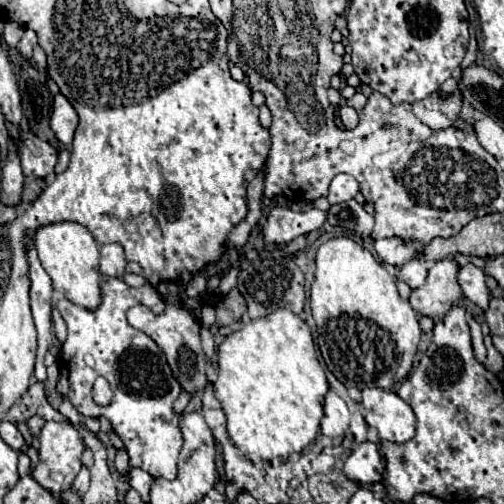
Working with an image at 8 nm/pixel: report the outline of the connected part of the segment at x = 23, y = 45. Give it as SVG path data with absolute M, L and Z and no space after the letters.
M27 29L25 31L25 35L21 37L21 41L19 41L19 45L17 45L17 49L25 55L25 57L31 57L31 51L33 51L33 45L37 43L37 37L35 37L35 31L31 31L31 29Z

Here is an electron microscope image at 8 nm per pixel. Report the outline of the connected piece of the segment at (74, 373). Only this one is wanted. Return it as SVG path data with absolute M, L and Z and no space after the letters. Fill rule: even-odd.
M109 277L101 283L101 303L95 311L79 307L65 297L57 301L57 309L67 323L67 341L63 343L63 349L61 349L61 373L63 373L63 377L59 377L57 393L63 399L71 401L73 407L85 417L107 417L109 423L113 425L113 431L125 443L125 449L129 453L133 467L145 469L153 477L175 479L177 457L179 457L181 445L183 445L183 437L179 431L181 415L173 415L173 401L181 395L181 385L171 375L171 369L165 361L165 355L161 353L157 343L151 337L147 337L145 333L129 327L125 315L135 305L145 305L153 313L163 313L163 309L165 309L165 301L161 299L161 295L151 285L143 285L143 287L135 289L135 287L125 285L123 279L109 279ZM97 377L105 377L111 383L113 403L107 407L99 407L91 399L91 389L93 389L93 383Z

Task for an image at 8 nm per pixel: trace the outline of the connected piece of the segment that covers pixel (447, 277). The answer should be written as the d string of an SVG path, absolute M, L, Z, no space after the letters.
M453 259L437 261L427 275L427 281L409 295L411 307L425 317L443 317L461 297L457 283L457 263Z

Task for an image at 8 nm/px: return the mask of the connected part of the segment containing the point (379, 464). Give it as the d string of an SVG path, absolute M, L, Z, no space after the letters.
M365 441L361 445L357 445L357 449L351 451L351 455L345 461L345 469L349 479L357 481L357 483L377 483L383 477L385 471L385 463L383 457L377 449L375 443Z

